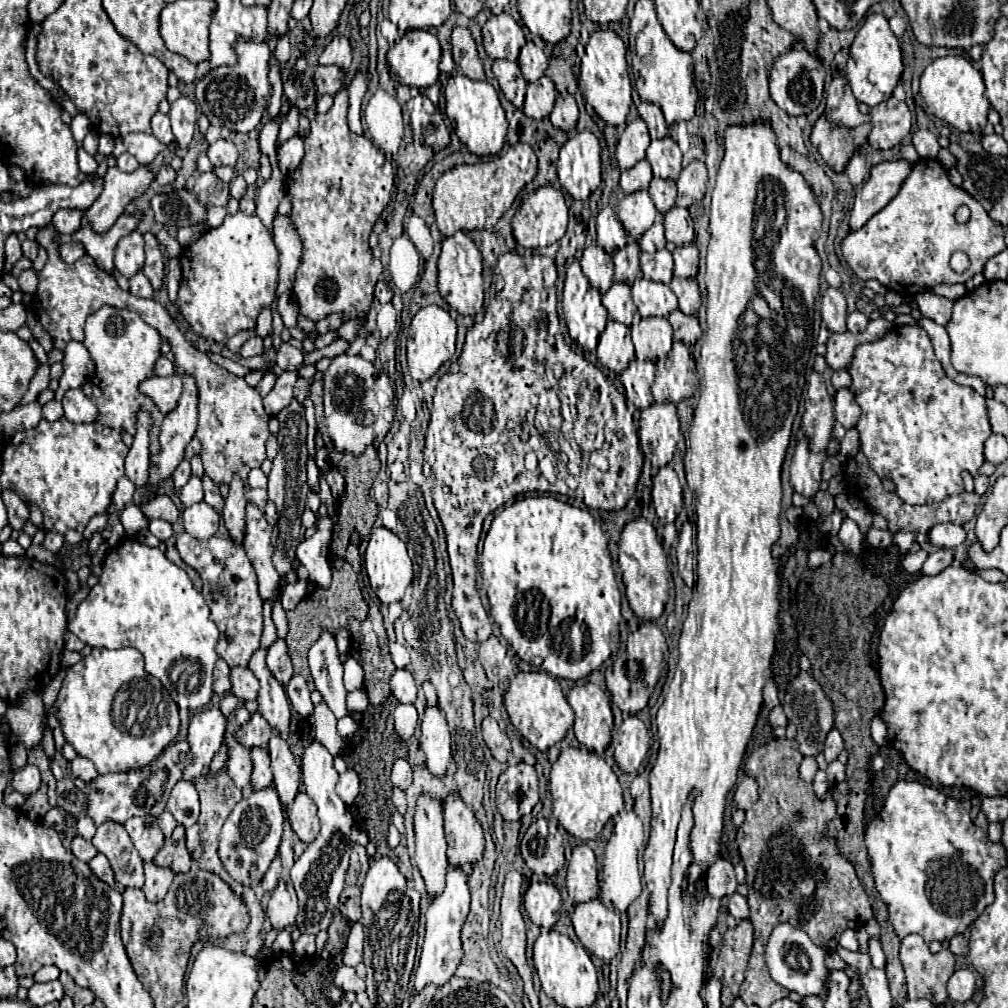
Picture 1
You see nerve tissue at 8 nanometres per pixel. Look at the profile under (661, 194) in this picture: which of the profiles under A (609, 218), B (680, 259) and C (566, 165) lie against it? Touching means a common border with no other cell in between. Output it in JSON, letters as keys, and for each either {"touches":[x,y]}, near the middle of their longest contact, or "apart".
{"A":"apart","B":"apart","C":"apart"}

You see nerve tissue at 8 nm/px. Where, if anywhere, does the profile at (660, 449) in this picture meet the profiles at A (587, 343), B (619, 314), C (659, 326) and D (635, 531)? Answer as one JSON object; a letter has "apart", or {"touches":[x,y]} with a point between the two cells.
{"A":"apart","B":"apart","C":"apart","D":"apart"}

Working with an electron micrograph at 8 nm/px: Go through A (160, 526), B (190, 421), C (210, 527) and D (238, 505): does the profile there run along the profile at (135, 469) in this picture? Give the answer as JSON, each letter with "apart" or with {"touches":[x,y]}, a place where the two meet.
{"A":"apart","B":{"touches":[149,471]},"C":"apart","D":"apart"}

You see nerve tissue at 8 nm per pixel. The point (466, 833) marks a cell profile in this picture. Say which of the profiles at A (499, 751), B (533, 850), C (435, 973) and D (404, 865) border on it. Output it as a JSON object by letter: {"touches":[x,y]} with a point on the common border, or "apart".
{"A":"apart","B":"apart","C":{"touches":[459,867]},"D":"apart"}

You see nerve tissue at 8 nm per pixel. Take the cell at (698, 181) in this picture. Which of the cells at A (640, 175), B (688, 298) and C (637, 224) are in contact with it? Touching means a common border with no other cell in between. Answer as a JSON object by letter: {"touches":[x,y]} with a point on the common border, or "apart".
{"A":"apart","B":"apart","C":"apart"}

